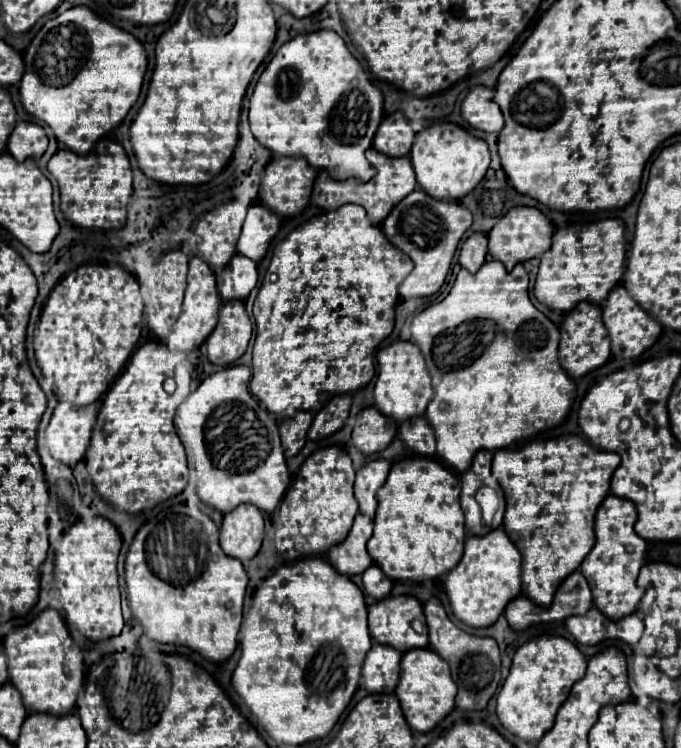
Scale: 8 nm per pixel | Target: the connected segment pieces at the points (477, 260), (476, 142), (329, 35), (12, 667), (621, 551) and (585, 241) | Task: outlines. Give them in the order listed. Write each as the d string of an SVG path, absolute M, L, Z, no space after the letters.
M474 232L460 248L460 258L458 258L460 266L466 268L468 272L476 274L480 270L480 266L484 264L484 260L486 260L486 252L488 252L486 244L488 244L486 234Z
M436 122L424 128L410 150L410 160L420 188L438 200L458 200L474 190L490 166L488 144L450 122Z
M334 30L298 34L282 44L270 60L270 66L266 66L258 78L250 98L250 128L262 146L282 156L302 156L310 166L328 170L334 180L358 178L360 182L368 182L376 174L364 152L370 148L380 120L382 92L368 80L360 62L350 54L344 40Z
M48 608L32 624L8 634L4 638L4 652L8 656L10 682L20 690L28 712L62 716L74 708L84 682L82 652L70 638L68 628L56 610Z
M608 494L596 514L596 544L580 566L590 584L596 608L612 620L620 620L632 614L644 596L644 590L638 588L637 578L644 564L646 540L634 532L636 518L636 506L632 500Z
M606 218L584 226L580 232L571 228L557 229L552 248L540 258L540 270L534 284L538 302L552 310L570 312L578 302L602 302L616 287L624 272L624 222L620 218Z

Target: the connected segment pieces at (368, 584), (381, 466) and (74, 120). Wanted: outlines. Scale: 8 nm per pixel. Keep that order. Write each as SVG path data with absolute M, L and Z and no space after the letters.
M378 566L366 568L362 574L362 582L364 582L366 592L376 600L386 598L392 590L392 580L388 580L388 576L384 576L384 572L380 572Z
M372 460L356 470L356 482L354 482L354 496L360 504L360 512L368 518L374 518L376 512L376 492L384 484L388 472L390 472L388 460Z
M86 6L66 10L54 20L48 20L42 30L62 30L62 56L56 68L66 68L62 64L70 58L68 62L74 66L74 74L66 82L54 82L50 86L36 70L28 68L20 82L20 100L32 116L54 130L58 142L76 154L88 154L96 140L116 128L138 100L146 72L144 46L130 32L94 16Z

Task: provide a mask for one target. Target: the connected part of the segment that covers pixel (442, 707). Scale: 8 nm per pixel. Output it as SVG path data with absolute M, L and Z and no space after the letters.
M414 648L412 652L404 652L402 674L400 674L400 682L396 686L396 696L400 700L404 718L412 730L418 730L418 732L432 730L454 708L456 684L450 676L448 662L430 648Z

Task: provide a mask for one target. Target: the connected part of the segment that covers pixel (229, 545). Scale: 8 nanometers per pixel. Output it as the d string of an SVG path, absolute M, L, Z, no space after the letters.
M240 504L224 514L220 528L220 546L228 556L248 562L260 550L264 536L264 516L254 504Z

